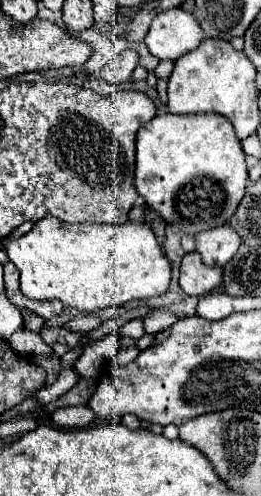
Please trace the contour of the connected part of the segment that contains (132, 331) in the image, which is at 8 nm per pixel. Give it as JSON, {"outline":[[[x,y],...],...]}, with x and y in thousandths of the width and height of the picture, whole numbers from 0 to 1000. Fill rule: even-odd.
{"outline":[[[513,643],[513,647],[490,647],[483,655],[460,659],[467,667],[467,679],[506,679],[506,683],[536,683],[552,675],[552,663],[544,663],[544,643]]]}

